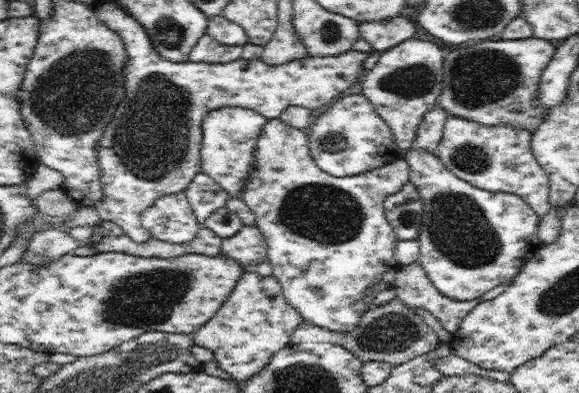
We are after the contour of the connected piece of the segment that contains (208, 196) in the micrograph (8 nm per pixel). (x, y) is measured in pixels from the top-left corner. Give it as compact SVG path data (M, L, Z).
M200 172L191 181L184 192L186 194L191 210L194 211L200 224L217 209L226 207L229 193L223 190L215 180Z

